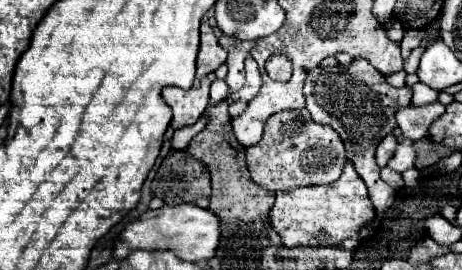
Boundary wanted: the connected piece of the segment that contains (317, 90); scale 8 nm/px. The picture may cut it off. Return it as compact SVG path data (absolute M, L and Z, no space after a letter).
M355 59L347 67L315 67L305 79L305 99L311 117L317 123L333 127L341 135L347 149L347 157L365 181L369 197L379 217L383 217L383 213L393 205L395 189L381 179L381 167L375 161L375 149L385 135L393 133L393 129L397 127L395 111L407 107L411 103L411 95L411 87L391 87L387 79L365 59Z

